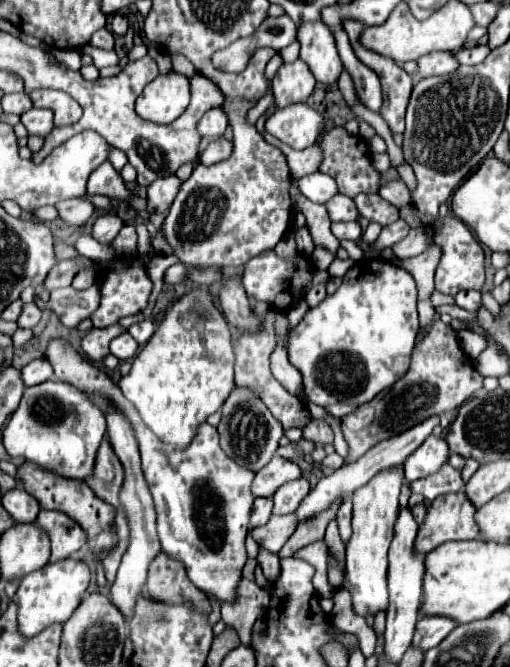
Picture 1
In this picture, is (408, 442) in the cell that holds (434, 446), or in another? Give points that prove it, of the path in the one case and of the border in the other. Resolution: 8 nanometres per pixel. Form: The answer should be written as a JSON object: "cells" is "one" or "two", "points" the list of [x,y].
{"cells":"two","points":[[404,466],[407,457],[410,457],[427,440],[427,437],[430,437],[432,434]]}

